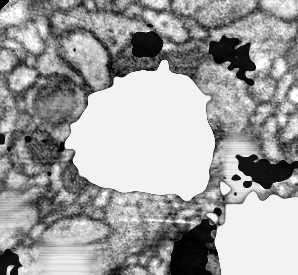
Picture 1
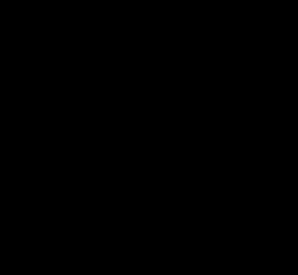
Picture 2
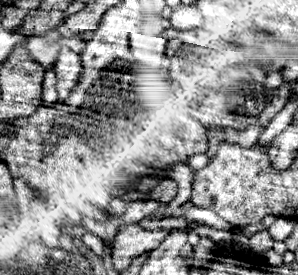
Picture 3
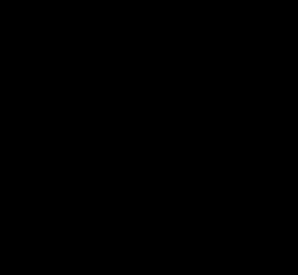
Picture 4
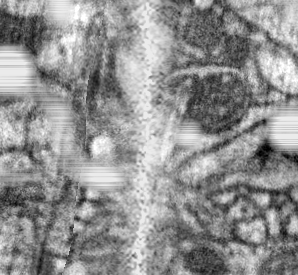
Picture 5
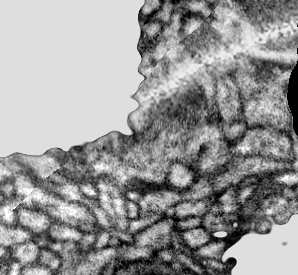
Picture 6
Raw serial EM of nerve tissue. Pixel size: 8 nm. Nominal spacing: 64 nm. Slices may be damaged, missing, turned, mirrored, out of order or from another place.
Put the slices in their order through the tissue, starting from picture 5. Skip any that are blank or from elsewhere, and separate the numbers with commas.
5, 6, 1, 3

